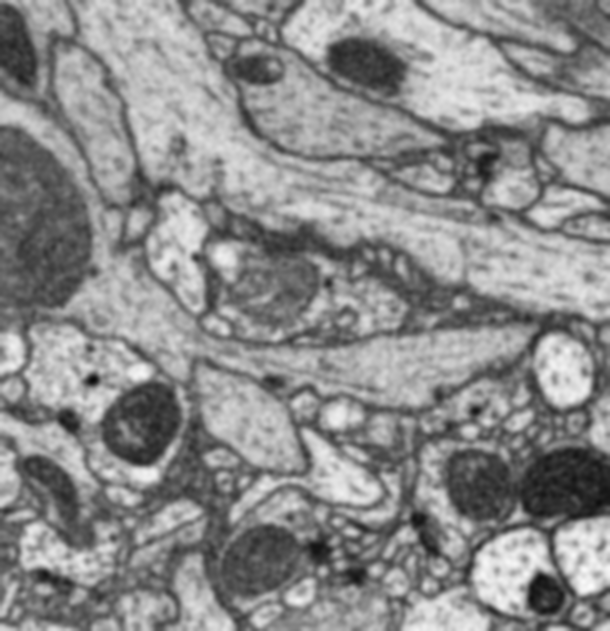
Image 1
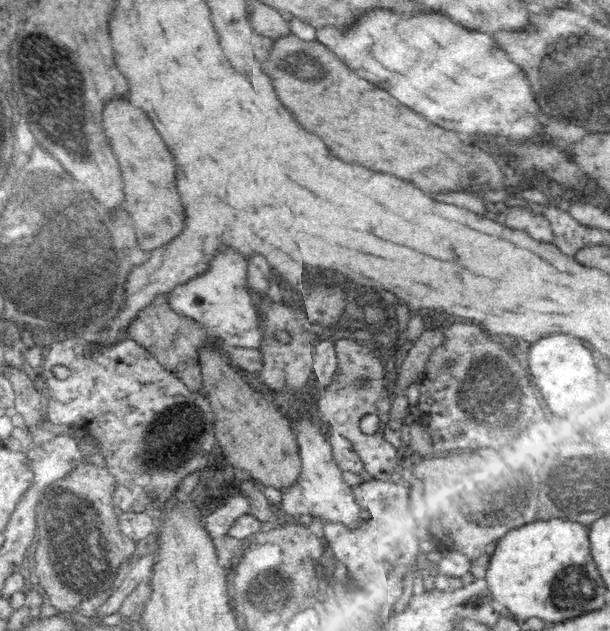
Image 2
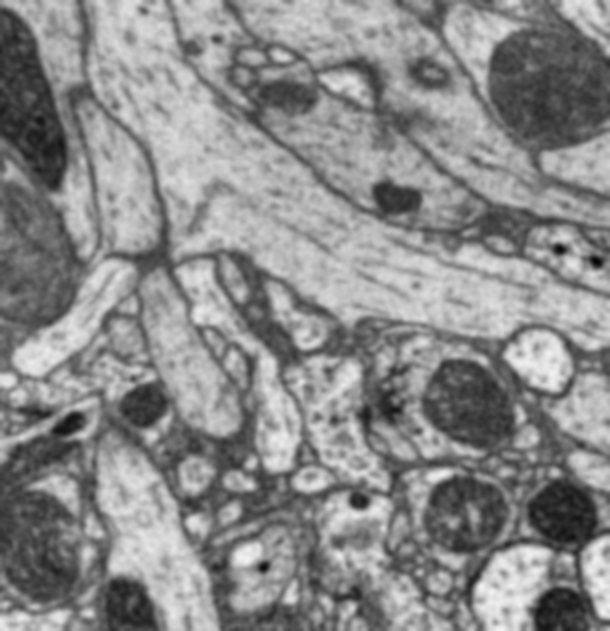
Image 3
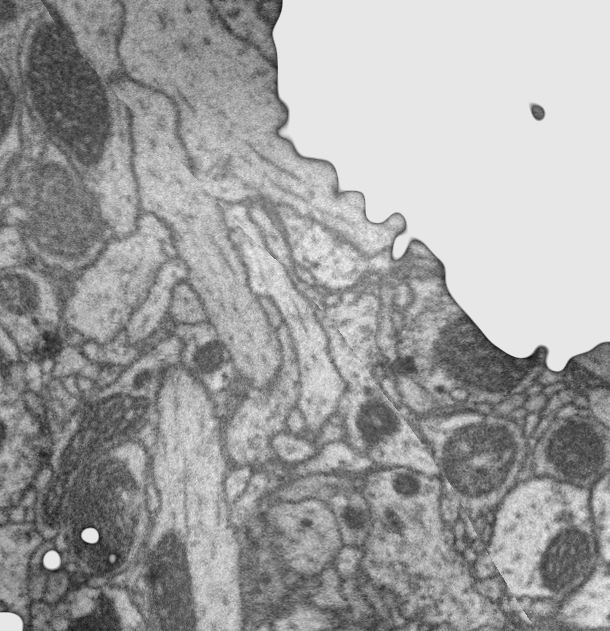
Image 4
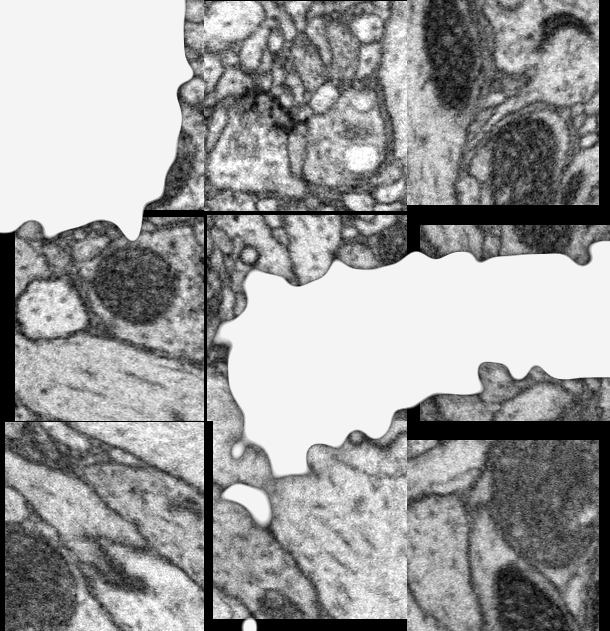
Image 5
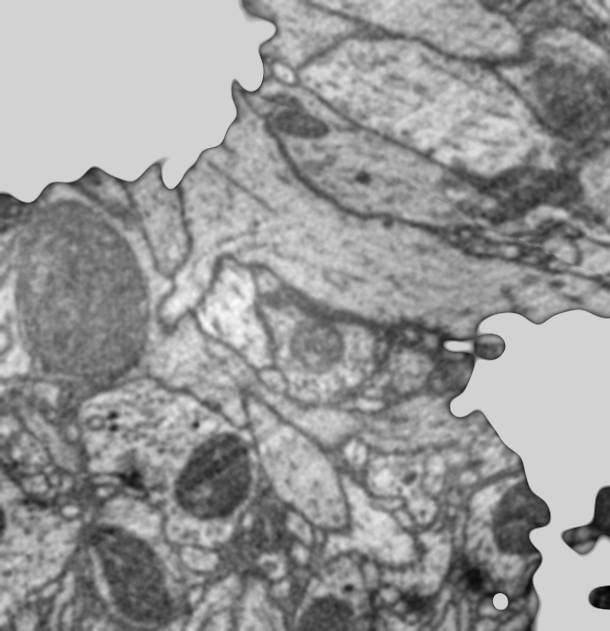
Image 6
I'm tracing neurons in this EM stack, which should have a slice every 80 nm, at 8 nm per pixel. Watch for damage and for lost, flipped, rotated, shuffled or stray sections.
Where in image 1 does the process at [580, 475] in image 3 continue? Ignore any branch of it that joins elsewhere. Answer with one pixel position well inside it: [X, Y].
[609, 415]

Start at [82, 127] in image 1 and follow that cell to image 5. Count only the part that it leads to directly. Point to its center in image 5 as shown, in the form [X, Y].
[431, 527]

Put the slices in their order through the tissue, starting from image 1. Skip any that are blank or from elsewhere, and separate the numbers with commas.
1, 6, 2, 5, 3, 4

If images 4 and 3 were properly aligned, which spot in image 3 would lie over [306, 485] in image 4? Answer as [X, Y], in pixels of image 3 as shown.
[268, 515]

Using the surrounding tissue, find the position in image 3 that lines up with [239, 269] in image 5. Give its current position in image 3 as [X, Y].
[354, 416]

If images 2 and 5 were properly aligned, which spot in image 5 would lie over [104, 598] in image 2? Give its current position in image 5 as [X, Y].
[507, 119]

